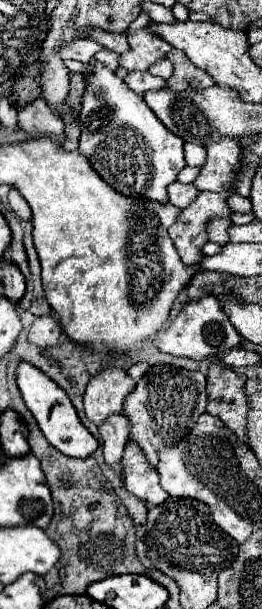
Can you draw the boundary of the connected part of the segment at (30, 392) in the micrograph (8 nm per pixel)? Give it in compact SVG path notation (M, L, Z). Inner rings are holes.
M28 362L20 364L18 366L18 388L22 392L22 398L28 406L28 410L34 414L42 434L56 450L60 450L62 454L72 456L72 458L88 458L94 454L94 450L98 448L98 440L82 426L66 392L62 388L58 388L56 384L52 384L52 380L44 372L40 372L38 368L34 368Z

